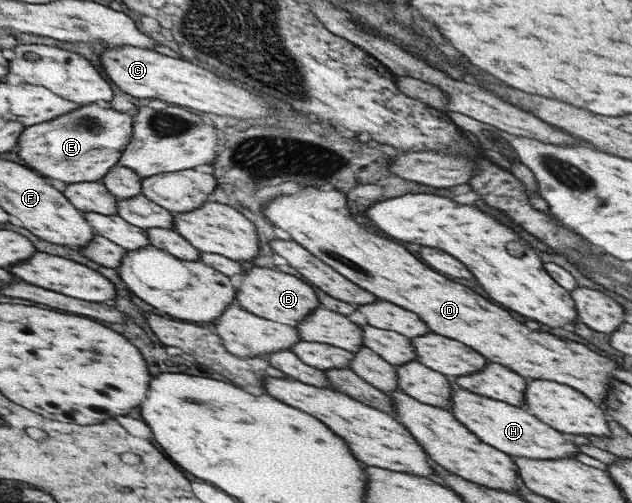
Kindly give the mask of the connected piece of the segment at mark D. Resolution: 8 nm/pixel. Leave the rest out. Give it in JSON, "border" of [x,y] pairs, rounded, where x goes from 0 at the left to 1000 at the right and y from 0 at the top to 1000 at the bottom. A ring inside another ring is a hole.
{"border":[[[479,372],[467,386],[445,386],[418,412],[418,433],[434,445],[445,467],[468,479],[593,590],[660,622],[682,658],[742,686],[774,718],[799,726],[824,750],[903,765],[945,805],[954,805],[970,757],[967,714],[945,706],[926,686],[834,654],[828,642],[818,642],[805,618],[767,598],[736,567],[717,563],[666,527],[666,519],[641,499],[641,491],[587,463],[584,451],[565,443],[552,423],[543,382],[500,372]]]}

